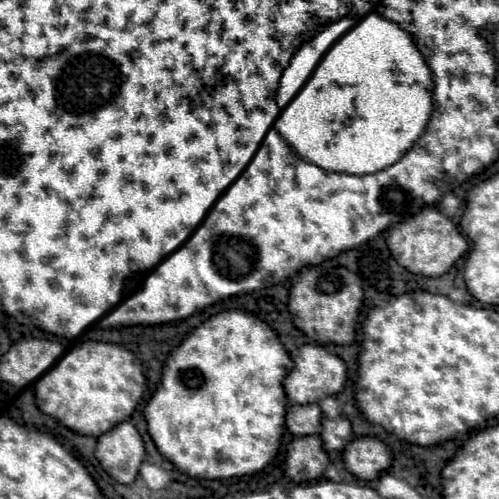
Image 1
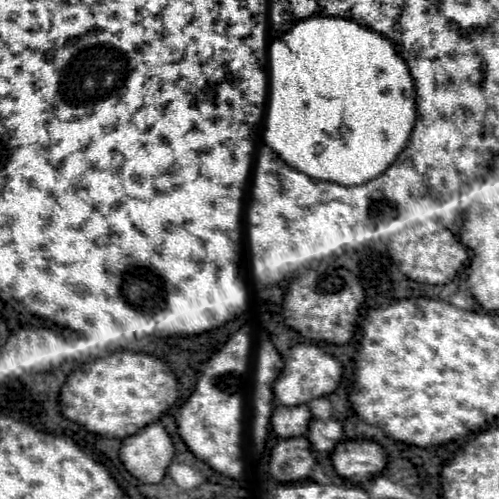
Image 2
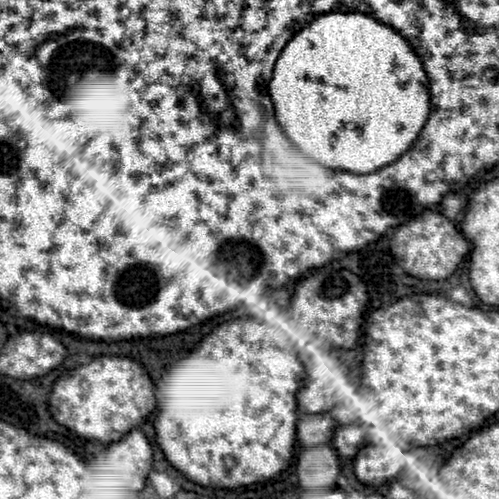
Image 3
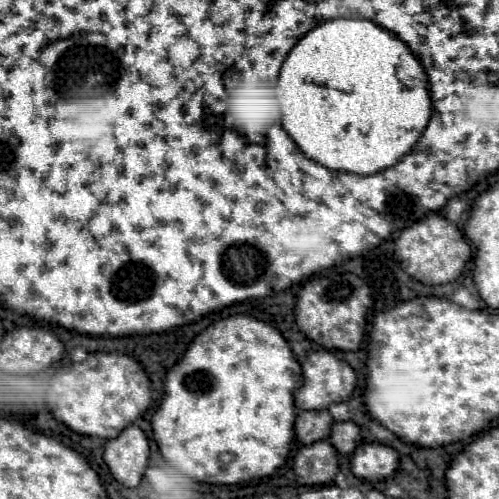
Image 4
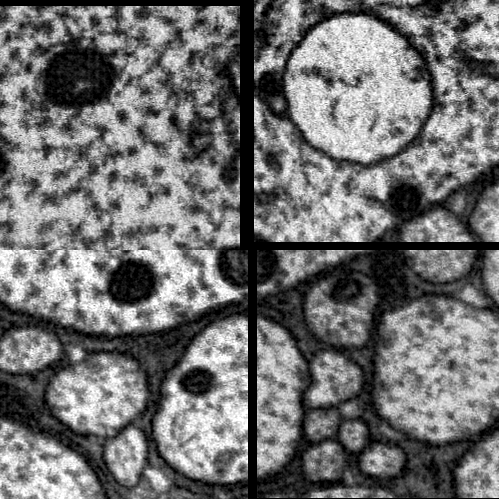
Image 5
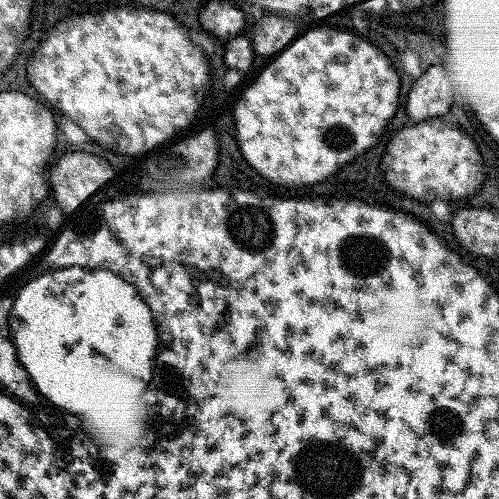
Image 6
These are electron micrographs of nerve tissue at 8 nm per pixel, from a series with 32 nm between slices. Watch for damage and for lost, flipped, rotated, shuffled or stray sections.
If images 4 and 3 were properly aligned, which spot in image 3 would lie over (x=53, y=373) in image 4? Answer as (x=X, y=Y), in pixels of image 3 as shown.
(x=57, y=377)

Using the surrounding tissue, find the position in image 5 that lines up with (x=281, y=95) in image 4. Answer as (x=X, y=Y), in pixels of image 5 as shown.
(x=285, y=87)

